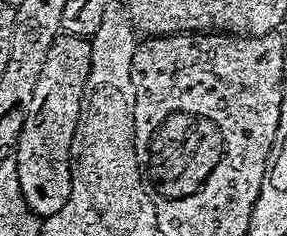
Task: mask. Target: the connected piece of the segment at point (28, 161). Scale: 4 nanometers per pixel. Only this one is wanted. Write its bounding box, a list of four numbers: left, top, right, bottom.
[16,34,90,217]

